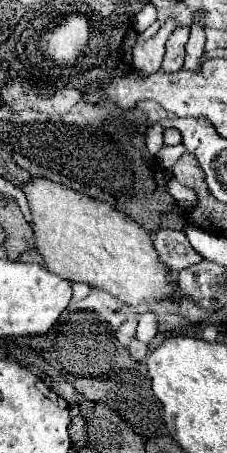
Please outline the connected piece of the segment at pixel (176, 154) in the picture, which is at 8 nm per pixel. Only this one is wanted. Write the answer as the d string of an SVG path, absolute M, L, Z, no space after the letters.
M179 143L179 145L175 145L175 147L163 147L155 157L161 161L161 165L165 167L165 169L171 169L171 165L175 165L175 161L181 157L185 153L185 147L183 147L183 143Z

